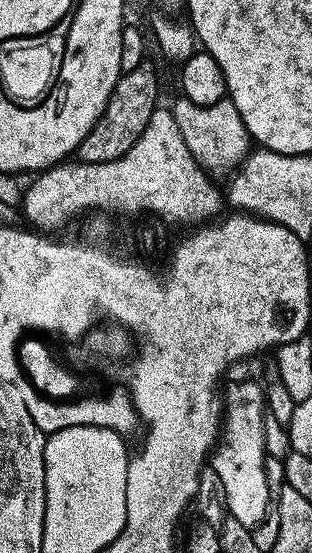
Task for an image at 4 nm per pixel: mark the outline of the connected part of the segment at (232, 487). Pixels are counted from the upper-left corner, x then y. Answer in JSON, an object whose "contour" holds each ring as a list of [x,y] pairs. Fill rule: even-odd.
{"contour":[[[242,381],[227,386],[224,393],[224,422],[220,446],[212,457],[212,470],[218,473],[225,488],[229,516],[240,521],[246,528],[253,530],[267,520],[268,509],[272,507],[272,496],[268,489],[265,447],[265,419],[268,416],[265,407],[265,388],[260,382]]]}

